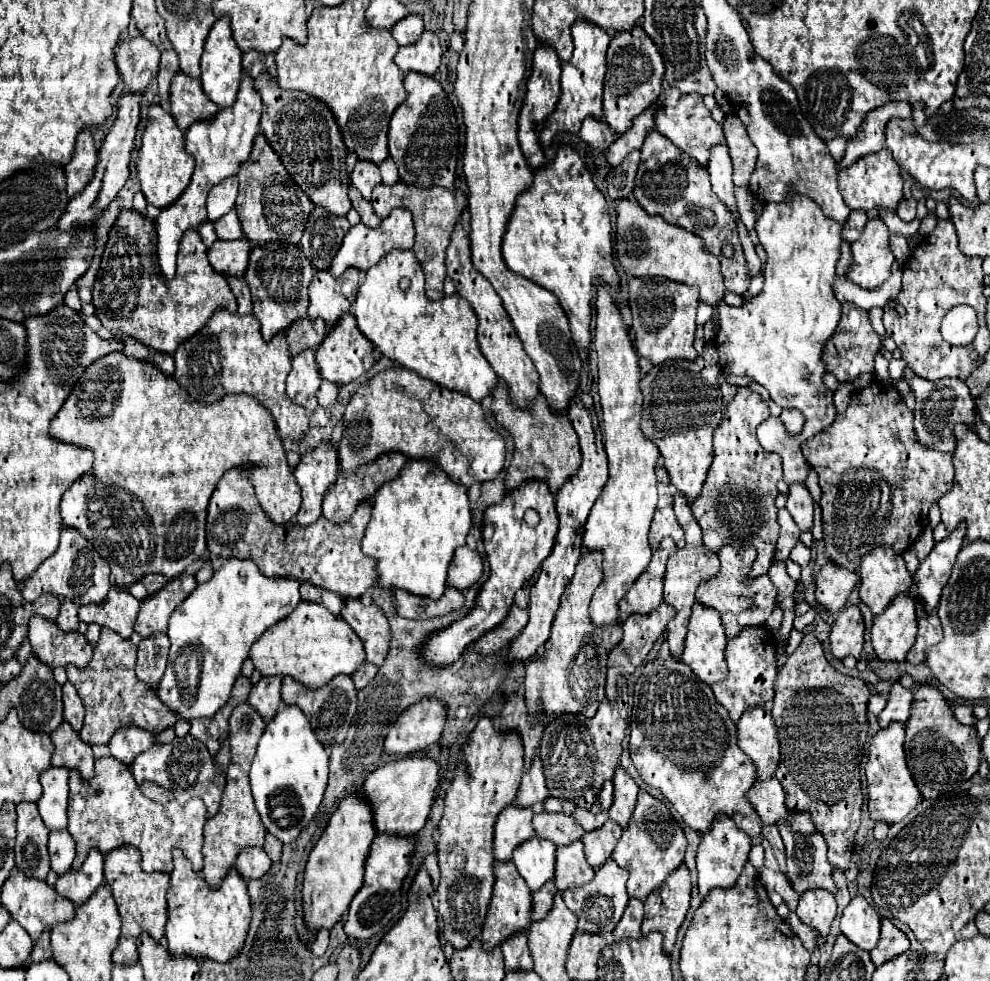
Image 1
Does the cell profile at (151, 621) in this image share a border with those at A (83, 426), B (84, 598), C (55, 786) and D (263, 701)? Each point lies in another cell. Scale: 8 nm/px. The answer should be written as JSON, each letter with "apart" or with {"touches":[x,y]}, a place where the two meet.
{"A":{"touches":[177,576]},"B":"apart","C":"apart","D":"apart"}

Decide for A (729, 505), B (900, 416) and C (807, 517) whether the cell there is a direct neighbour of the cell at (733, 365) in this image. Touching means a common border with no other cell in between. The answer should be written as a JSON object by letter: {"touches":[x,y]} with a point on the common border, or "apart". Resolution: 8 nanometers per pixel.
{"A":{"touches":[782,466]},"B":{"touches":[810,438]},"C":{"touches":[798,483]}}

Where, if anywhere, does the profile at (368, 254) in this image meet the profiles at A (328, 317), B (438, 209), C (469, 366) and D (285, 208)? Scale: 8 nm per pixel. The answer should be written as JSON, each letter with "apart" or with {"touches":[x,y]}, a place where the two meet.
{"A":{"touches":[344,272]},"B":{"touches":[412,221]},"C":{"touches":[385,255]},"D":"apart"}

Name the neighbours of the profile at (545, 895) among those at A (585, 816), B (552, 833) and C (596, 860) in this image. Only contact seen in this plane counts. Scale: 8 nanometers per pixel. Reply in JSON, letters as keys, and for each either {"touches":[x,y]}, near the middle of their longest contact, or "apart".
{"A":"apart","B":"apart","C":"apart"}

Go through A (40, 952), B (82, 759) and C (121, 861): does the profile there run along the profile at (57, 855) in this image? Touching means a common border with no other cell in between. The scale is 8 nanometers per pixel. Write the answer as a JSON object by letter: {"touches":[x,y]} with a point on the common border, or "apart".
{"A":"apart","B":"apart","C":"apart"}

